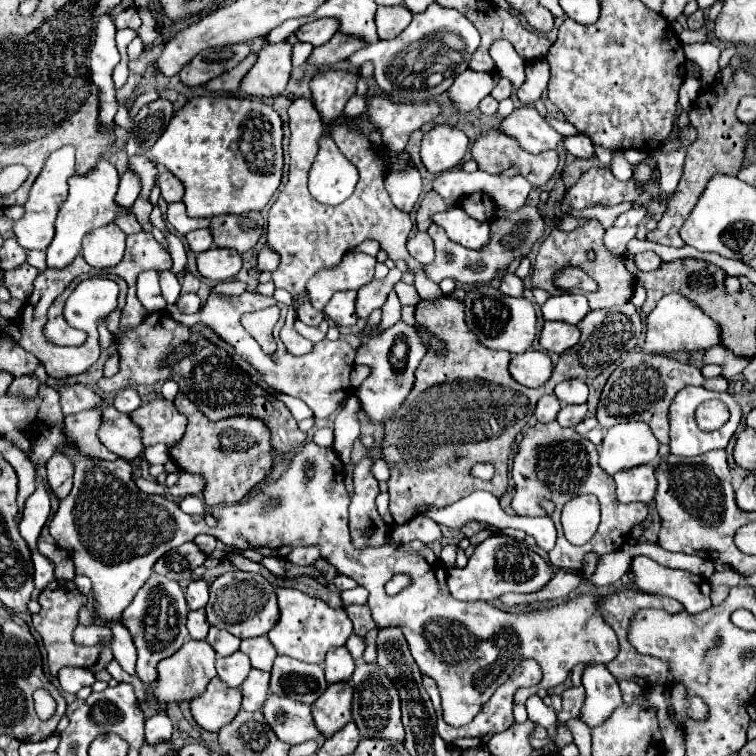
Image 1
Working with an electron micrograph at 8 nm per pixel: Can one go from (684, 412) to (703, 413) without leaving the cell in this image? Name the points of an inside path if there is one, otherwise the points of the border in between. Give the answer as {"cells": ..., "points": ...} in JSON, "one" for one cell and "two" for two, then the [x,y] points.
{"cells":"two","points":[[695,411],[695,421],[697,427],[703,432],[711,432]]}

